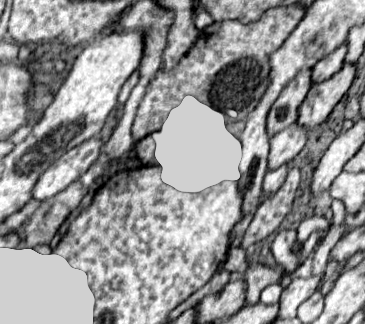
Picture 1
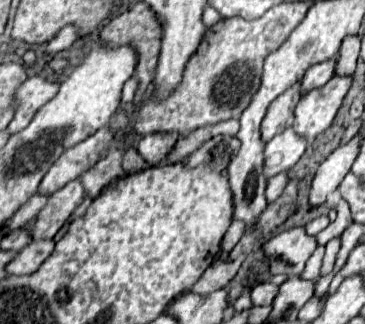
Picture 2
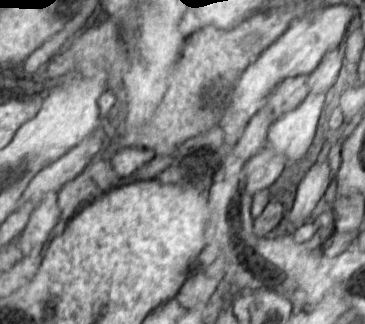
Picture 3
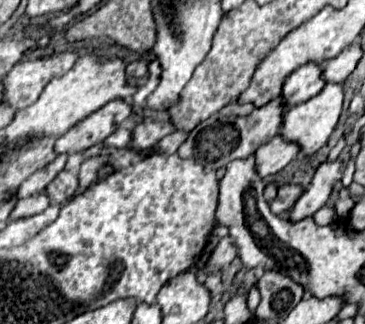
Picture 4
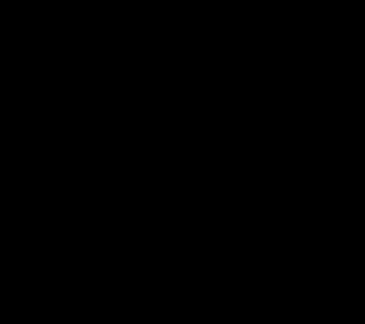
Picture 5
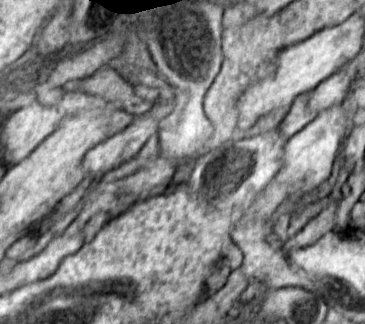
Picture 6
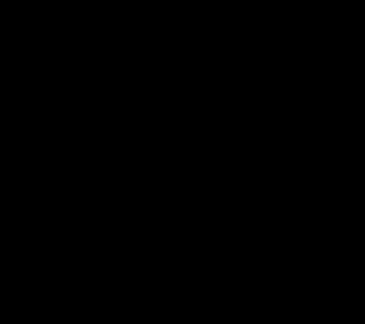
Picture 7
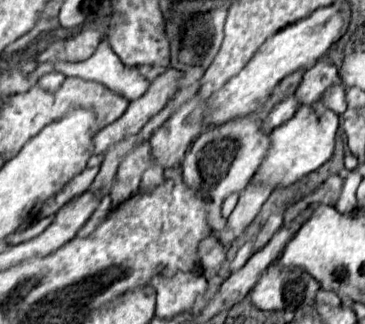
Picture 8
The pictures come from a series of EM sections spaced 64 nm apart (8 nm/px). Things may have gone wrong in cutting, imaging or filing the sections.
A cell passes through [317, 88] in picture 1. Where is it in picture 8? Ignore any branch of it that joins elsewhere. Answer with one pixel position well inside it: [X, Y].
[298, 149]

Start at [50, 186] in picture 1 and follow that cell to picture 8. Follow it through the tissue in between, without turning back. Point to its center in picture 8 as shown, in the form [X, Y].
[163, 90]

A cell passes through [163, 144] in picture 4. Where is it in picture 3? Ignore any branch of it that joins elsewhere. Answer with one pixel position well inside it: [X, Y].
[152, 170]

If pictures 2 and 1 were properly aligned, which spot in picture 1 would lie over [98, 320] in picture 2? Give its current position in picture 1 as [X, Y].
[100, 323]

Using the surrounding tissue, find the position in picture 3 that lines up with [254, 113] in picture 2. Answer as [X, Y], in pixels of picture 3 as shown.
[236, 127]

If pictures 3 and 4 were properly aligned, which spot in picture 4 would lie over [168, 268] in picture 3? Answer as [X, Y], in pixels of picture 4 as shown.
[186, 241]

